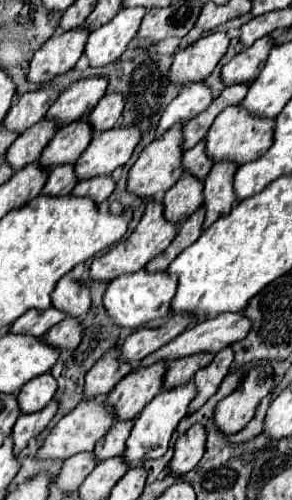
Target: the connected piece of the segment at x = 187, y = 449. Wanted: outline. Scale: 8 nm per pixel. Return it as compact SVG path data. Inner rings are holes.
M195 424L181 438L177 438L173 458L167 466L169 474L175 478L185 476L189 470L197 466L203 452L205 452L205 430L201 424Z

